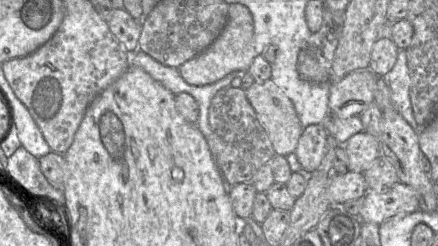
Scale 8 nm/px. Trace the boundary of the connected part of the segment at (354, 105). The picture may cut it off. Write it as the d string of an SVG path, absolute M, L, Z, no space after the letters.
M368 67L354 70L342 80L332 83L329 109L343 118L360 115L374 102L378 78Z

